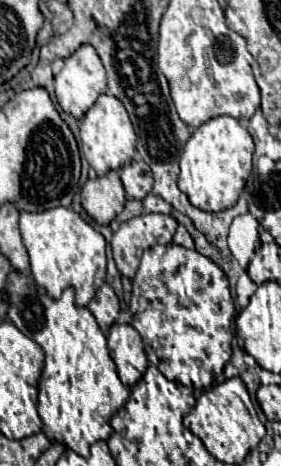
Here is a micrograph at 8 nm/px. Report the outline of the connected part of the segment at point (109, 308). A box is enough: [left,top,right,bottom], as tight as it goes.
[88,281,120,333]

